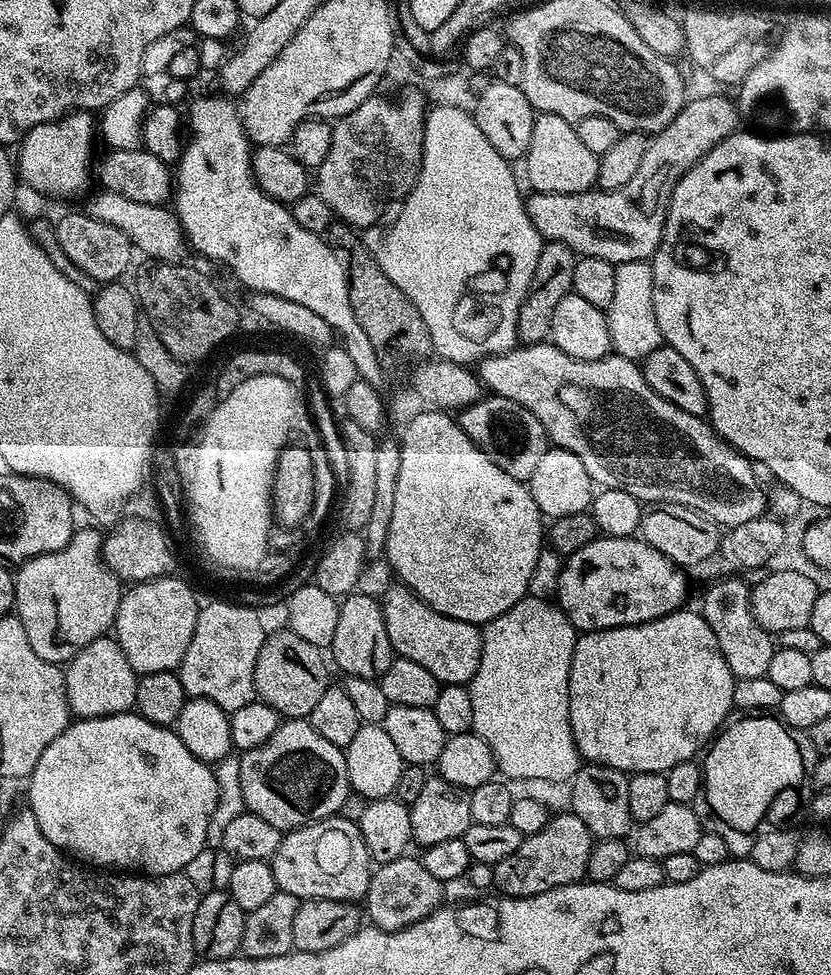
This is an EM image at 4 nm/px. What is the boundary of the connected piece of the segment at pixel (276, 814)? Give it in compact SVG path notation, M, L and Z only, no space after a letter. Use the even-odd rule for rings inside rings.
M285 719L278 726L278 730L274 730L274 734L270 734L270 738L262 742L262 746L254 746L254 750L239 757L240 796L244 799L243 807L258 814L258 818L265 822L270 822L270 826L281 830L301 828L324 820L327 816L337 815L350 791L344 754L345 749L334 746L334 742L326 742L326 738L322 738L322 734L318 734L318 730L314 730L314 726L307 719Z

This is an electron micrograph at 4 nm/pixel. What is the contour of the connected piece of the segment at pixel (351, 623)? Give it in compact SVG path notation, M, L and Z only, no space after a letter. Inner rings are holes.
M357 590L340 600L338 626L334 630L334 642L330 645L330 656L345 677L377 679L390 666L394 658L390 634L386 634L384 605L379 599L367 596L363 590Z

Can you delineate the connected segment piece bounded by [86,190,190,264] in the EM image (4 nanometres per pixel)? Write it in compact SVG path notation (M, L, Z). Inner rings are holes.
M103 190L94 192L87 197L87 200L89 199L87 219L97 220L118 230L120 235L125 236L132 243L133 249L139 255L141 252L148 260L161 260L167 264L181 263L185 259L184 255L189 255L188 241L185 240L180 222L171 207L133 202L131 198L126 198L123 194L114 194Z

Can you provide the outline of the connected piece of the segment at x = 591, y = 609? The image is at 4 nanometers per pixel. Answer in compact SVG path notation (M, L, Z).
M601 535L565 560L555 599L566 619L581 633L645 624L683 605L685 569L639 538Z

